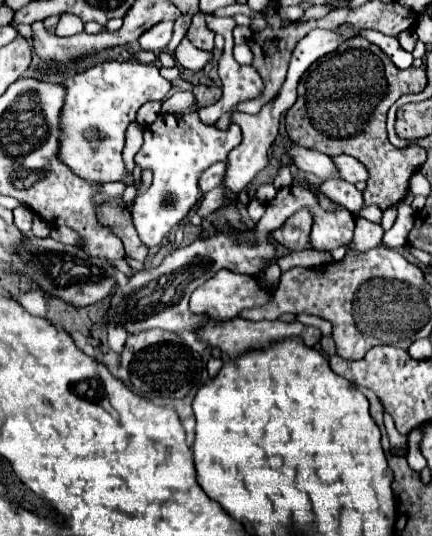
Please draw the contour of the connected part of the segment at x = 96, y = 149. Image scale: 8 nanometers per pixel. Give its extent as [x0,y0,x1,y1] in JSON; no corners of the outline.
[59,62,171,186]

